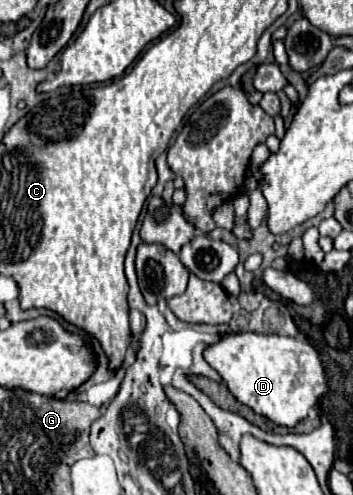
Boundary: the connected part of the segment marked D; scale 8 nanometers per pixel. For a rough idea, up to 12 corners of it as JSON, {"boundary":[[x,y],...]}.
{"boundary":[[226,332],[204,350],[238,402],[296,426],[328,390],[316,348]]}

